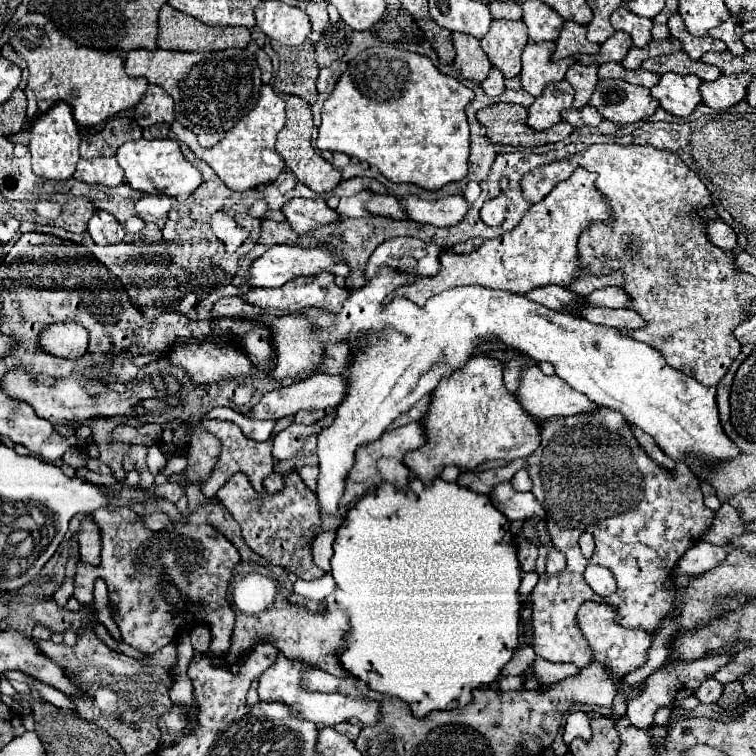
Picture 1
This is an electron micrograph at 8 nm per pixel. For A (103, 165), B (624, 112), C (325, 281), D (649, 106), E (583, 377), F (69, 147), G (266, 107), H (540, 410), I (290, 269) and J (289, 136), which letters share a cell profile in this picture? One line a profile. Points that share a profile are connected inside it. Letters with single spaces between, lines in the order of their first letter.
A
B D
C
E
F
G
H
I
J

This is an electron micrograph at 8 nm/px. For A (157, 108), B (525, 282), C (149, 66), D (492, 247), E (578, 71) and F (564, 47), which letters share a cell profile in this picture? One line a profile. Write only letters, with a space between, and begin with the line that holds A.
A
B D
C
E
F

